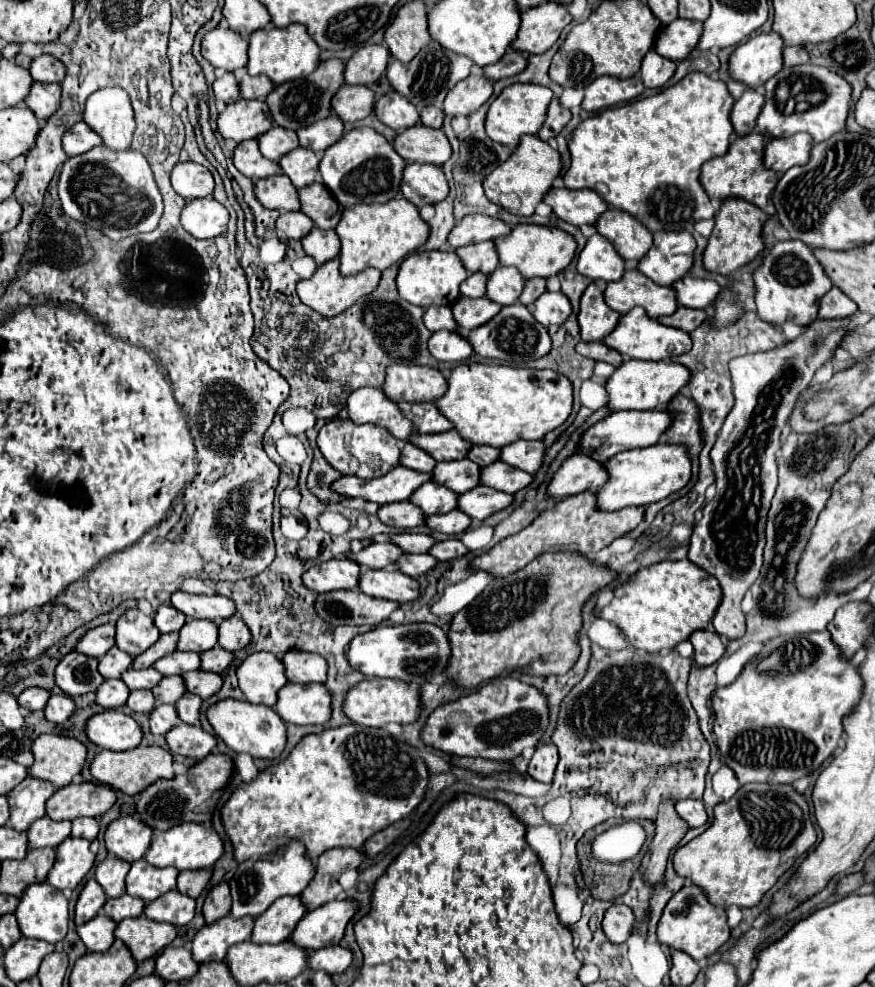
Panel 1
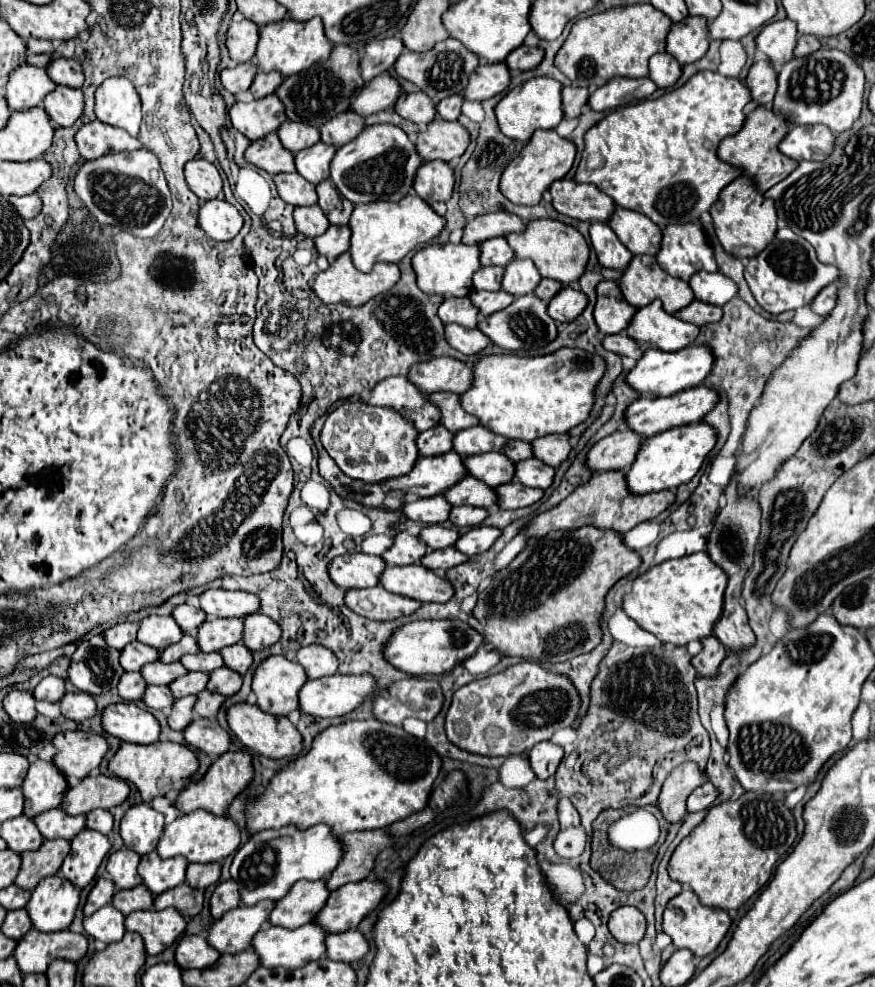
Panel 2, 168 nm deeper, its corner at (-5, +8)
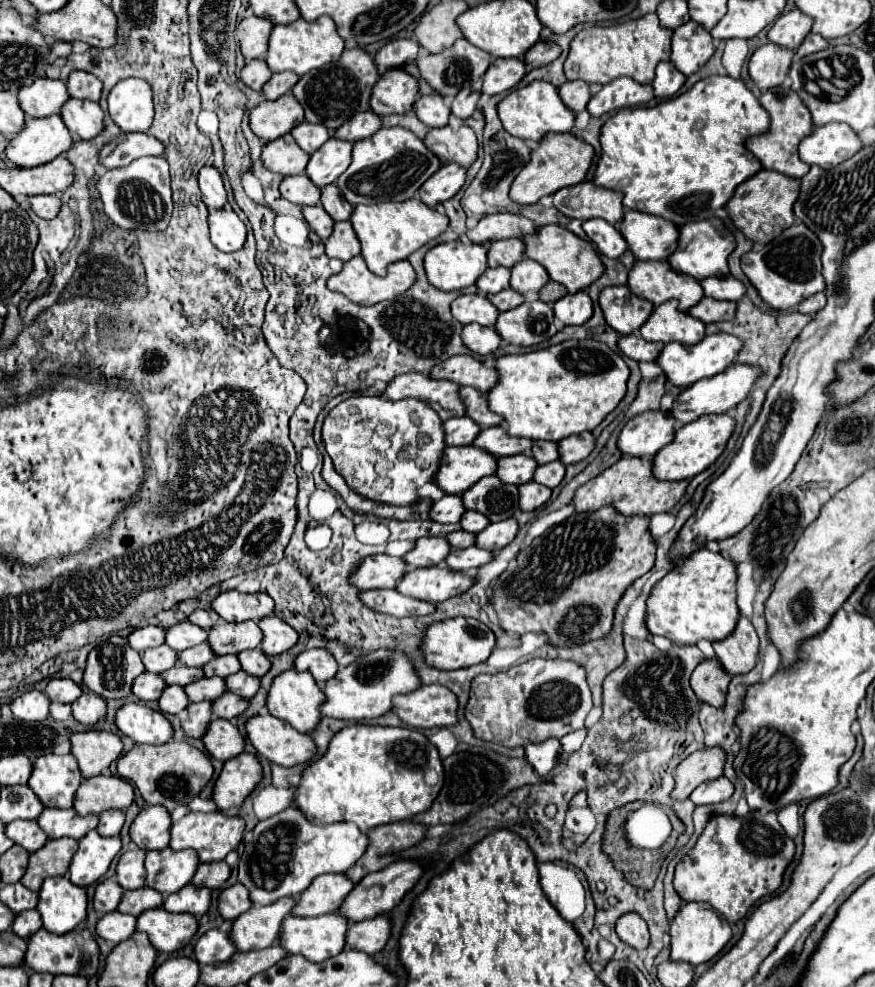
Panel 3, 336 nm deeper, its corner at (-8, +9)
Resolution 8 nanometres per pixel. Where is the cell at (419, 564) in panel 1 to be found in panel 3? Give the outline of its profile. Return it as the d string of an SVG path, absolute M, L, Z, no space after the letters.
M468 547L468 549L454 549L450 557L446 559L446 565L454 571L468 571L468 569L478 569L486 563L490 563L494 557L492 551L478 549L478 547Z

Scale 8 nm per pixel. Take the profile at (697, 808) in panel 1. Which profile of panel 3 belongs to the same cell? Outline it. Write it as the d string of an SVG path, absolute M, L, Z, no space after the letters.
M718 777L714 781L702 783L700 787L696 787L690 795L690 799L696 805L708 805L708 803L720 803L730 799L730 795L734 793L734 785L726 779L726 777Z

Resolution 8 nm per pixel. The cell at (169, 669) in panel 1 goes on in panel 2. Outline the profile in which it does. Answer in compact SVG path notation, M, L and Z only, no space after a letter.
M219 652L215 654L187 654L179 660L187 670L199 670L199 672L213 672L215 668L223 666L223 658L219 656Z

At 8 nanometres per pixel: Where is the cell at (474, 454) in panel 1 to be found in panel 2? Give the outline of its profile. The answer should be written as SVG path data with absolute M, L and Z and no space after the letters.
M509 440L507 446L503 446L501 454L507 454L507 458L511 458L513 462L527 460L527 458L533 456L531 444L529 444L529 442L519 442L519 440Z

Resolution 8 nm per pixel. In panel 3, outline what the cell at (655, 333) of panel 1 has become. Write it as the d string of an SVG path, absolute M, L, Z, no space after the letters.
M666 301L654 307L650 319L642 325L640 333L646 341L660 341L660 343L678 341L684 345L696 345L706 335L704 323L688 313L678 311L676 301Z

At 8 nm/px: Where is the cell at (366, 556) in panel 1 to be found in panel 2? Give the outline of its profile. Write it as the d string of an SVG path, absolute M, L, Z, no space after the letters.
M399 532L393 538L391 548L385 550L381 558L385 558L387 566L405 566L419 562L423 554L427 554L427 546L417 536L411 536L409 532Z

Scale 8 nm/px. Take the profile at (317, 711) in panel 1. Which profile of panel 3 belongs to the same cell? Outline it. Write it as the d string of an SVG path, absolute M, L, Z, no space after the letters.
M376 649L370 651L370 655L358 657L358 661L350 663L348 667L340 667L336 677L326 681L324 685L326 703L322 705L322 715L352 721L376 719L394 709L392 703L394 695L406 695L418 687L420 677L412 661L406 657L406 653L396 649Z

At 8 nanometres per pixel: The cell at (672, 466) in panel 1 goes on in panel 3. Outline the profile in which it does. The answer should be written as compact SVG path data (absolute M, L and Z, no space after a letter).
M710 415L700 417L694 423L686 423L676 431L676 437L670 445L660 449L654 457L654 475L662 481L680 481L680 479L692 479L704 469L708 469L724 451L730 435L734 433L736 421L732 415Z

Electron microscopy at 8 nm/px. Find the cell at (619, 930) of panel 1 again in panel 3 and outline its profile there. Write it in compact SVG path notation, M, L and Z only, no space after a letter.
M626 913L626 915L622 915L622 917L618 919L618 923L616 923L616 933L618 933L618 937L620 937L626 945L630 945L630 947L634 947L634 949L638 949L638 951L644 951L644 949L648 947L648 943L650 943L648 925L646 925L646 921L644 921L640 915L636 915L636 913Z

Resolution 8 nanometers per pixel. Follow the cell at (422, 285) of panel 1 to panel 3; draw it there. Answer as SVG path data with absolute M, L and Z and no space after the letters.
M440 243L424 257L428 281L442 291L460 291L476 283L480 273L488 269L487 253L490 243Z

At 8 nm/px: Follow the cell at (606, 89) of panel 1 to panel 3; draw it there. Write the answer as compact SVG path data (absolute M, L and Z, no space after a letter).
M620 77L608 85L604 85L588 103L586 111L592 117L602 117L606 113L612 113L622 107L634 107L634 105L646 105L654 99L652 85L634 83L630 77Z

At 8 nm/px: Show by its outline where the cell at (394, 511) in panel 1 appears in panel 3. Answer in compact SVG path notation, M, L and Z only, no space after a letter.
M444 495L440 501L436 501L432 505L430 519L438 521L438 523L458 523L464 511L466 509L464 509L464 505L460 507L458 495Z

